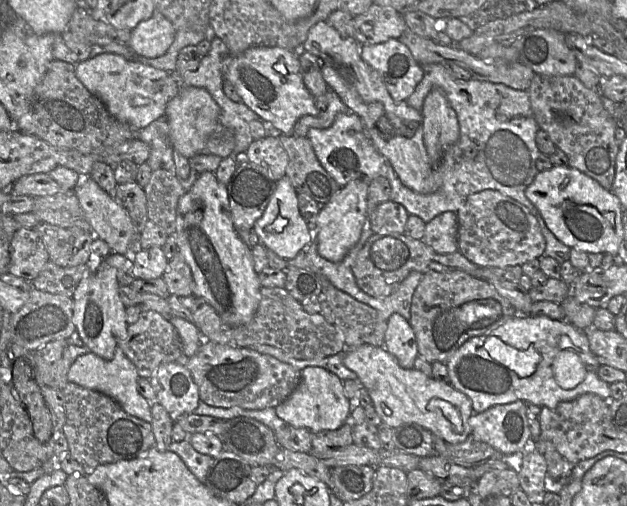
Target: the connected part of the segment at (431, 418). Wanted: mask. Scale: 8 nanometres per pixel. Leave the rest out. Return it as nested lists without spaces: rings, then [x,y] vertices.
[[[361,345],[345,349],[343,363],[358,376],[384,425],[397,428],[408,423],[418,424],[451,444],[463,442],[472,433],[469,420],[475,412],[468,396],[450,383],[427,377],[414,368],[402,368],[384,347]]]

